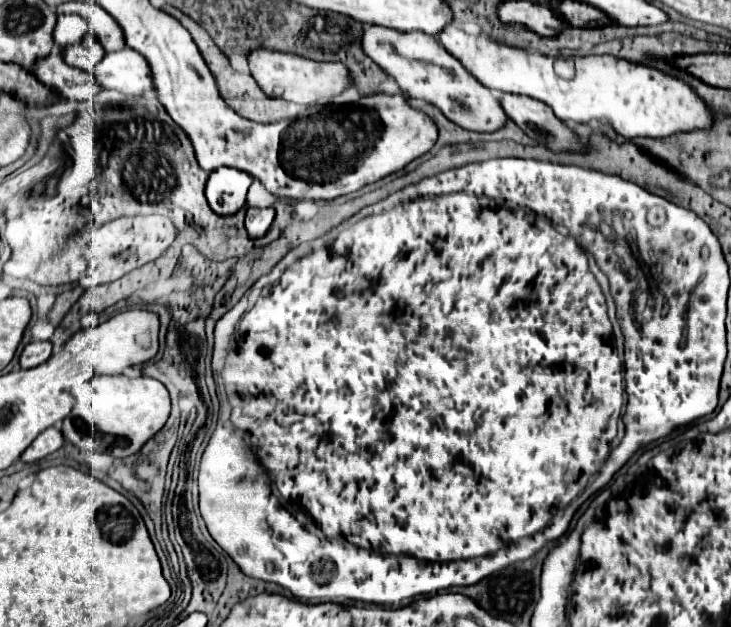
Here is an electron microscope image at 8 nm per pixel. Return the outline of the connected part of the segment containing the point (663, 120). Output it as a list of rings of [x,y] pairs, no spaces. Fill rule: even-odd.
[[[447,24],[441,30],[439,42],[489,90],[541,100],[551,106],[555,116],[563,122],[587,124],[595,118],[609,118],[615,132],[627,140],[669,138],[679,132],[707,130],[715,122],[713,110],[693,86],[645,64],[615,56],[569,56],[575,64],[575,76],[565,80],[553,70],[555,56],[513,48],[483,34],[467,34],[455,24]]]

